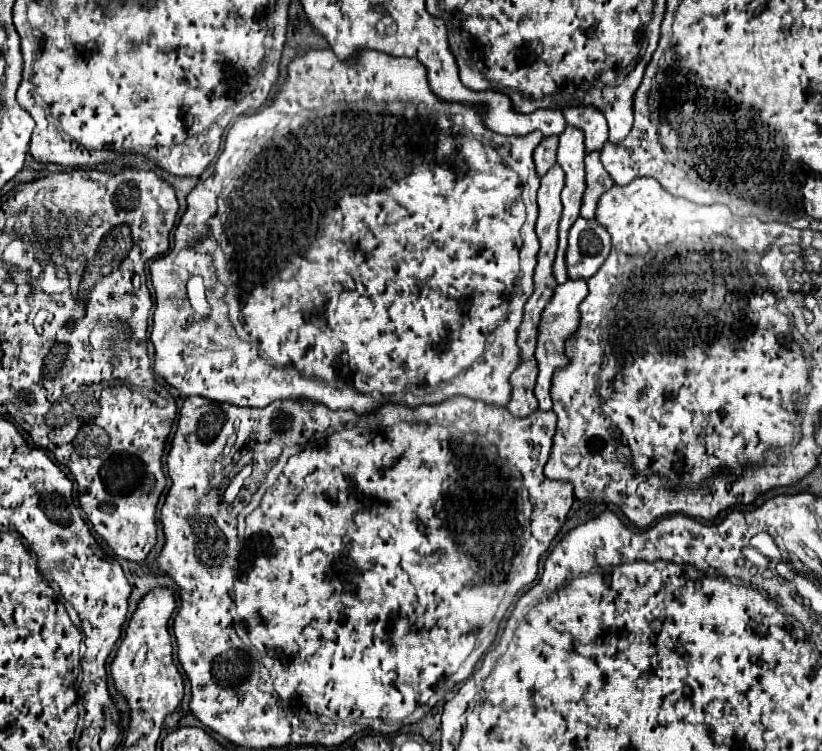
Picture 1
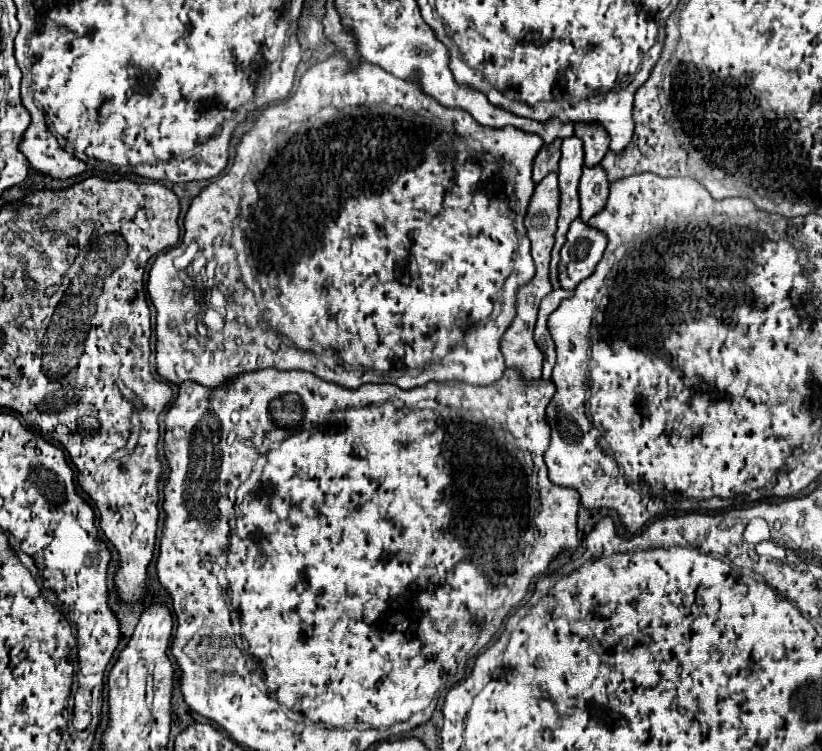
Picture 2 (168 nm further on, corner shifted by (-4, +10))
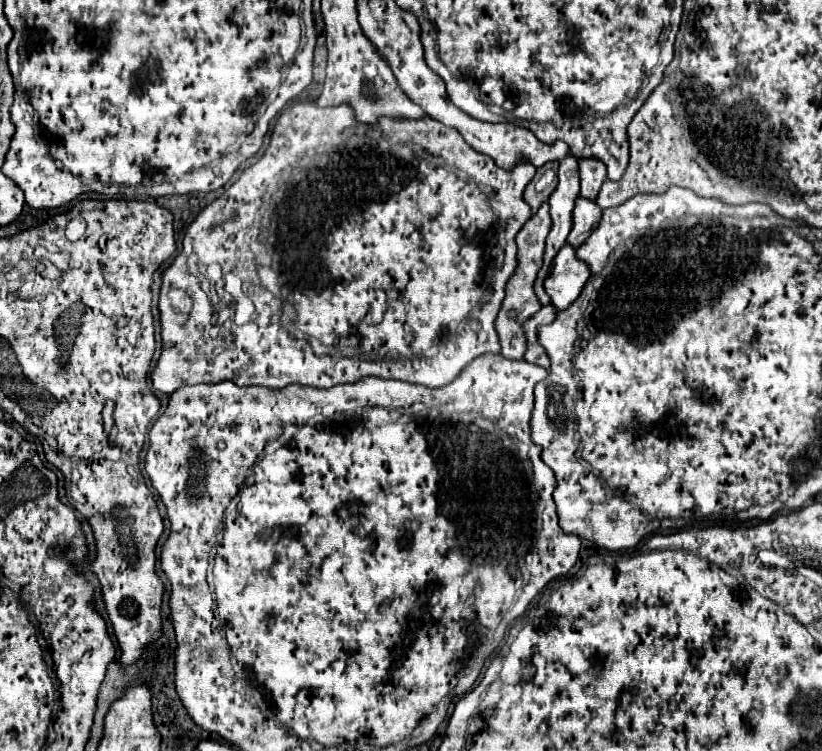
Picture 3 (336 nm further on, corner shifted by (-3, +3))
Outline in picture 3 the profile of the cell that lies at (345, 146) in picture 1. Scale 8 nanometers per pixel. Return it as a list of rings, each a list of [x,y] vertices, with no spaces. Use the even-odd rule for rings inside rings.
[[[297,103],[297,105],[293,105],[289,111],[285,111],[285,115],[279,117],[279,121],[275,125],[275,133],[271,135],[271,147],[267,149],[267,153],[255,165],[245,169],[239,175],[238,180],[223,193],[223,197],[215,199],[211,205],[207,205],[199,213],[199,217],[187,229],[187,235],[185,235],[185,241],[183,241],[183,251],[177,255],[173,265],[163,273],[163,285],[161,285],[161,297],[159,297],[163,351],[161,351],[159,363],[157,363],[157,367],[153,369],[153,375],[151,375],[153,387],[159,393],[165,393],[165,395],[175,393],[183,385],[221,383],[221,381],[233,381],[239,387],[259,385],[261,381],[267,381],[267,385],[261,385],[261,387],[283,389],[287,385],[297,383],[297,385],[305,385],[305,387],[329,389],[329,387],[335,387],[339,383],[355,383],[361,377],[399,379],[399,381],[417,383],[417,385],[425,385],[425,387],[449,385],[461,373],[459,367],[465,369],[475,357],[479,357],[483,353],[497,353],[499,351],[499,339],[497,339],[497,331],[493,327],[493,321],[497,317],[497,311],[501,307],[501,299],[505,295],[503,287],[505,287],[509,275],[513,275],[513,267],[517,265],[517,246],[516,243],[513,243],[513,238],[515,239],[516,234],[527,221],[527,215],[532,216],[531,208],[523,201],[523,191],[525,191],[527,183],[533,179],[533,175],[535,175],[535,167],[525,167],[525,163],[521,167],[515,167],[509,173],[501,171],[493,163],[493,159],[489,159],[487,155],[481,155],[473,147],[469,147],[457,131],[447,129],[443,123],[433,121],[433,119],[421,119],[421,121],[411,121],[411,119],[407,121],[405,119],[403,121],[403,119],[381,117],[381,121],[377,125],[361,125],[361,123],[355,121],[353,109],[349,109],[347,105],[339,105],[339,107],[333,107],[333,109],[331,107],[321,109],[315,103]],[[413,129],[415,129],[415,135],[417,135],[415,141],[413,141]],[[457,171],[465,173],[475,183],[465,179],[463,175],[457,175]],[[269,187],[277,187],[277,191],[273,191],[273,195],[269,195]],[[481,193],[485,193],[489,199],[485,199],[485,195],[481,195]],[[489,200],[494,211],[489,211]],[[511,209],[513,209],[513,213],[511,213]],[[496,225],[501,229],[496,229]],[[511,227],[517,227],[517,229],[511,229]],[[487,231],[489,231],[489,243],[487,243]],[[191,253],[195,253],[199,257],[197,265],[199,265],[201,273],[205,273],[205,269],[211,263],[219,263],[223,267],[223,273],[227,273],[227,271],[239,273],[239,277],[243,280],[242,291],[252,301],[252,303],[237,303],[236,301],[231,303],[231,307],[235,311],[232,327],[227,333],[219,333],[219,337],[215,337],[215,339],[209,335],[213,305],[209,301],[209,297],[205,295],[205,291],[201,289],[199,281],[189,273],[189,267],[187,267],[187,259],[189,259]],[[277,257],[283,257],[281,273],[279,273],[281,283],[283,283],[283,295],[287,295],[291,301],[295,301],[295,309],[299,313],[299,331],[303,331],[303,335],[309,337],[309,339],[337,341],[336,346],[340,349],[317,353],[309,341],[289,337],[287,329],[281,327],[281,303],[279,303],[277,297],[273,297],[264,287],[264,281],[267,284],[267,276],[264,280],[266,270],[269,267],[271,268],[271,262]],[[497,267],[501,267],[501,269],[497,269]],[[349,275],[351,275],[351,281],[349,281]],[[359,277],[371,277],[371,279],[359,279]],[[485,279],[487,279],[487,285],[485,285]],[[367,281],[369,281],[369,287],[367,287]],[[177,291],[183,291],[191,299],[191,305],[187,309],[177,309],[179,305],[177,305],[177,301],[173,301],[173,295]],[[483,293],[485,293],[485,299],[481,299]],[[371,295],[375,295],[375,297],[371,297]],[[371,299],[375,299],[375,301],[371,301]],[[379,303],[387,303],[387,305],[379,305]],[[473,303],[479,303],[479,305],[473,307]],[[457,323],[459,323],[459,327],[457,327]],[[453,331],[457,331],[457,333],[453,333]],[[353,349],[356,351],[353,351]],[[179,353],[187,355],[189,359],[205,359],[205,361],[179,361]]]

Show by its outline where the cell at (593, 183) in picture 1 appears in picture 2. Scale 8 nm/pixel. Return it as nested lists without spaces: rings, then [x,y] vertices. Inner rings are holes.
[[[596,164],[592,168],[584,166],[584,174],[580,178],[580,218],[590,220],[598,210],[604,208],[608,196],[610,182],[606,178],[606,170]]]

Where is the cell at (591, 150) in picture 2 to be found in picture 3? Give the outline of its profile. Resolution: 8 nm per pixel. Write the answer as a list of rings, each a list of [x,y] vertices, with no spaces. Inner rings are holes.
[[[581,159],[579,175],[581,175],[581,193],[579,195],[595,201],[603,181],[607,179],[605,165],[597,163],[597,159]]]

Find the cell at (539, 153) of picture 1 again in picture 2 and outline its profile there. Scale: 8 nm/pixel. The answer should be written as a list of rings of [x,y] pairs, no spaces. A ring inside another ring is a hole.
[[[554,140],[552,144],[544,144],[538,152],[538,156],[534,158],[534,176],[532,180],[538,184],[548,172],[556,172],[558,170],[558,158],[560,158],[560,152],[558,152],[558,142],[560,140]]]

